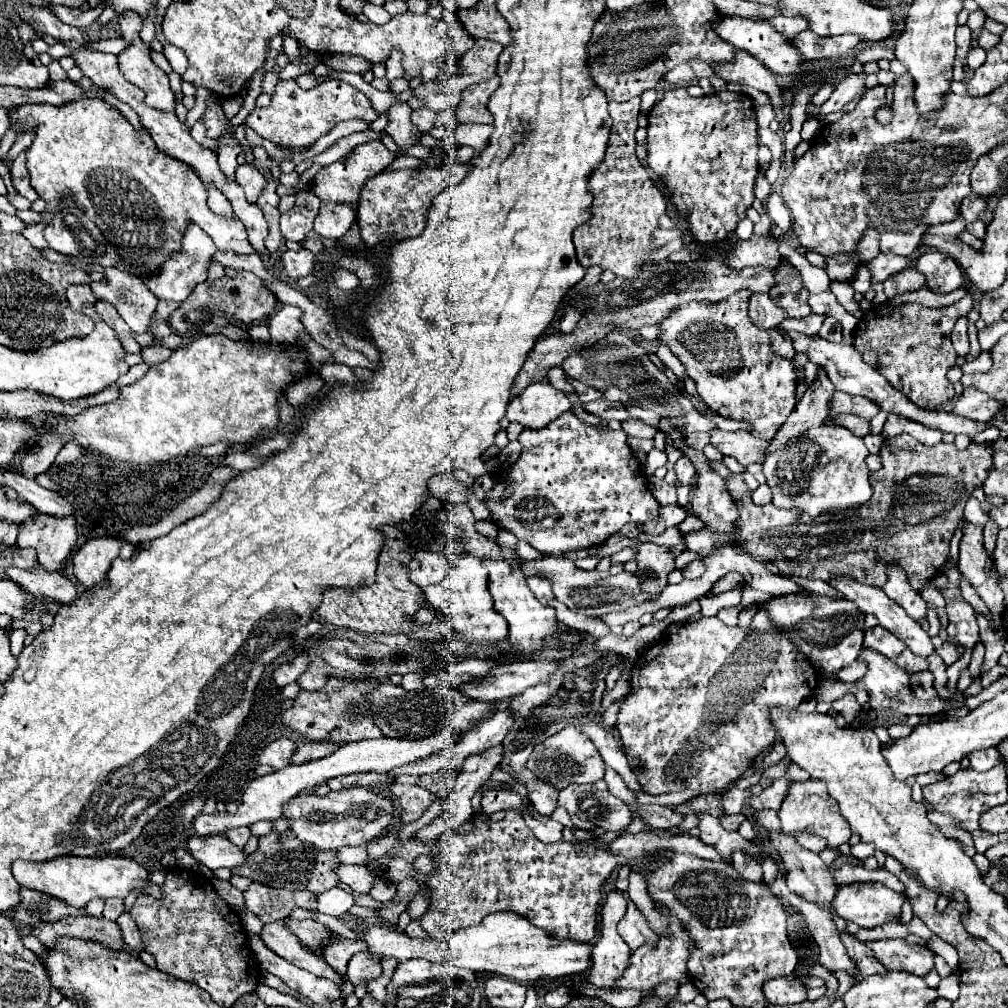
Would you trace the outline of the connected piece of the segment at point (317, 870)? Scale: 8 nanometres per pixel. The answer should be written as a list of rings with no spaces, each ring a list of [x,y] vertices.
[[[285,831],[283,835],[263,835],[259,837],[259,845],[257,851],[249,855],[249,859],[231,869],[235,875],[247,877],[255,883],[261,885],[269,885],[269,887],[283,887],[289,891],[311,891],[311,893],[323,893],[329,891],[331,887],[335,887],[337,875],[335,869],[337,861],[335,861],[335,853],[333,851],[325,851],[325,849],[313,849],[313,845],[301,845],[301,841],[297,841],[297,837],[293,837],[293,833]]]

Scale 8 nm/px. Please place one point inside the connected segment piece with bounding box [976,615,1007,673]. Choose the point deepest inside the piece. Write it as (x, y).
(993, 649)

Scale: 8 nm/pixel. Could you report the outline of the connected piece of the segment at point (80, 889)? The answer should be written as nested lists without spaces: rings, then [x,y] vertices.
[[[63,855],[45,863],[35,863],[35,861],[13,863],[13,877],[17,879],[19,885],[25,885],[41,893],[49,893],[53,897],[67,901],[69,905],[87,905],[95,897],[125,899],[133,887],[133,881],[147,879],[147,875],[149,873],[145,867],[141,867],[131,857],[121,857],[121,855],[105,855],[105,857]]]

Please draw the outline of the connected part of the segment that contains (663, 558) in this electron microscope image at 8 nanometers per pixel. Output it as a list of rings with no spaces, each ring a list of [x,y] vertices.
[[[647,542],[638,546],[635,560],[642,591],[659,595],[667,586],[667,575],[675,569],[673,549]]]

